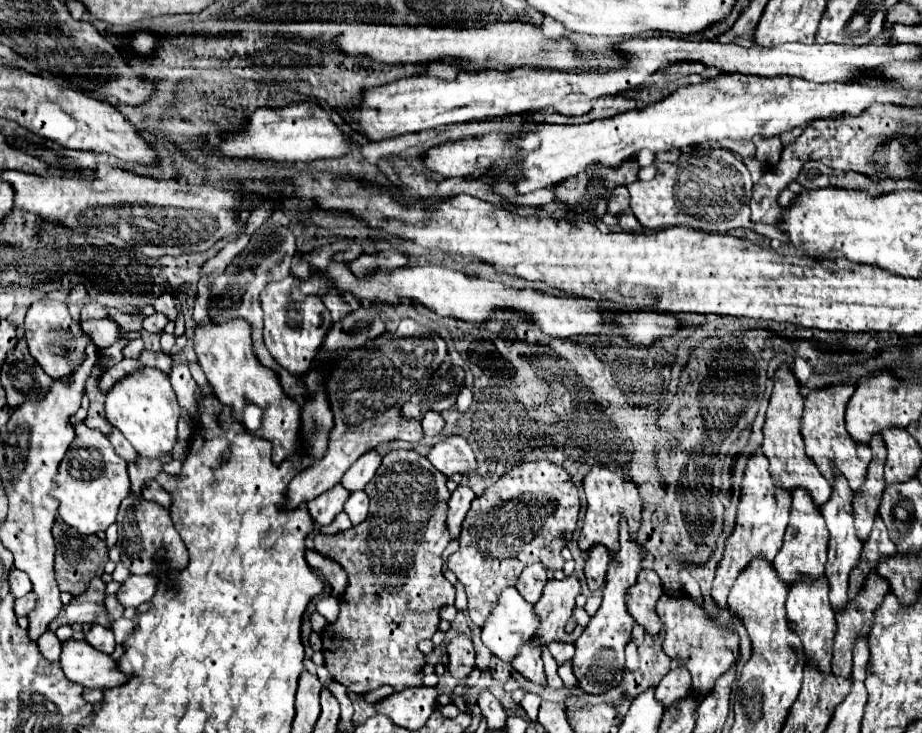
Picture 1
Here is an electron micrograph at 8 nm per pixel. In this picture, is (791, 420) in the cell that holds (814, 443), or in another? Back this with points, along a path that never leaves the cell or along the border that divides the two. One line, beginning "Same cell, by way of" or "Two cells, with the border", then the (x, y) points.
Two cells, with the border (805, 395), (801, 423), (804, 448), (807, 455), (812, 457), (813, 461), (818, 465), (823, 477), (833, 485)

